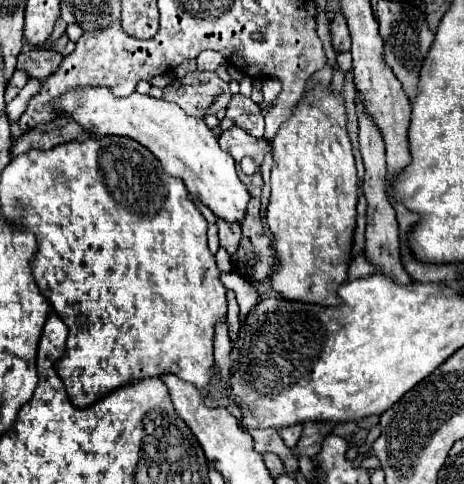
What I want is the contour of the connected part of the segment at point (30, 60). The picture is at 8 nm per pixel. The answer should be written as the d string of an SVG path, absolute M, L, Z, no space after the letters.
M33 49L29 53L19 53L19 57L17 57L17 69L29 73L29 77L45 79L47 75L51 75L59 67L61 59L63 57L57 51Z

